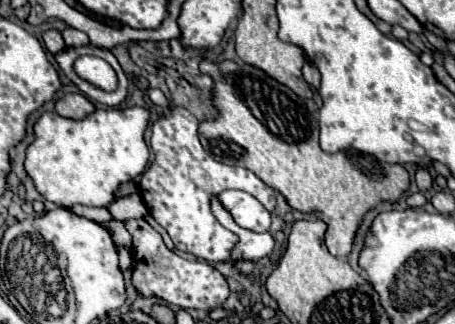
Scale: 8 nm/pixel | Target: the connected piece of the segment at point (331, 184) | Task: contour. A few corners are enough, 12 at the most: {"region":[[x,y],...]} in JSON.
{"region":[[201,62],[213,160],[327,224],[347,258],[363,216],[409,188],[399,164],[327,154],[303,98],[245,62]]}

